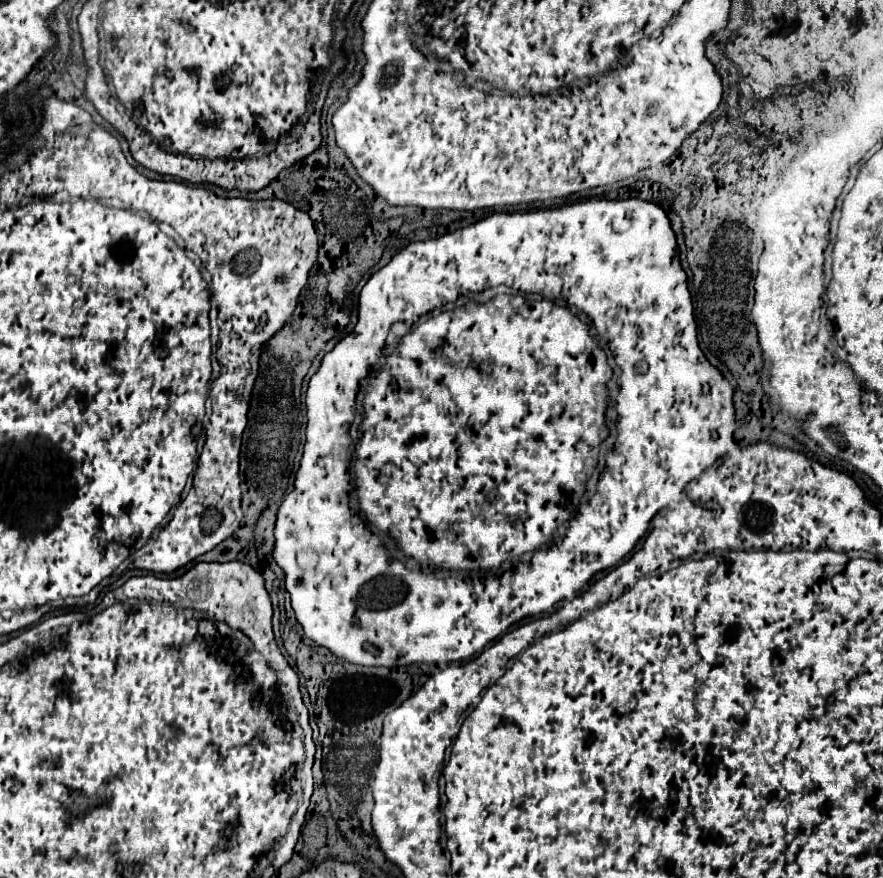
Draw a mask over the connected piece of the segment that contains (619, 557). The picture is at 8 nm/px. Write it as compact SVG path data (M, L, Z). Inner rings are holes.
M639 198L617 200L617 202L591 200L591 202L579 202L579 204L571 204L571 206L561 206L561 208L557 208L557 210L541 210L541 212L527 212L527 214L494 214L485 218L485 220L481 220L481 222L477 222L477 224L471 224L471 226L467 226L467 228L455 230L455 232L445 234L445 236L441 236L441 238L425 240L425 242L411 242L407 248L403 248L399 254L395 254L393 260L391 260L387 266L383 266L379 272L375 272L375 274L369 278L369 282L363 286L361 296L359 296L359 322L357 322L355 330L353 330L351 334L343 337L341 342L337 342L337 346L335 346L331 352L327 352L327 354L323 356L321 368L317 370L317 374L315 374L315 376L311 378L311 382L309 382L309 390L307 390L307 418L309 418L309 422L307 422L307 442L305 442L305 452L303 452L303 458L301 458L301 466L299 466L299 472L297 472L297 478L295 478L295 490L285 498L285 504L281 504L281 508L279 508L279 516L277 516L275 522L275 550L273 550L273 560L275 560L285 573L285 584L287 584L287 592L291 594L291 604L293 604L293 610L295 610L297 622L303 626L307 638L311 638L313 642L317 642L317 644L323 646L323 648L329 648L329 650L331 650L333 654L337 654L339 658L343 658L343 660L347 660L347 662L351 662L351 664L359 664L359 666L403 666L403 664L413 664L413 662L453 662L453 660L467 660L467 658L477 656L479 652L483 652L483 648L485 648L487 644L491 644L493 640L497 640L499 636L503 636L503 634L507 632L509 626L521 622L521 620L527 618L527 616L543 616L543 614L551 612L559 600L565 600L565 598L571 600L571 598L575 598L575 594L577 594L577 592L579 592L579 590L581 590L589 580L591 581L587 584L587 589L591 584L593 584L593 582L596 582L599 578L603 578L603 576L605 576L605 574L610 570L619 566L637 552L637 550L641 549L643 542L645 542L644 536L646 538L647 534L651 532L653 516L656 516L657 514L665 514L667 506L671 506L673 502L677 502L679 498L683 498L685 490L691 488L691 484L695 484L695 482L703 476L703 472L707 472L709 468L715 468L715 466L719 466L719 464L723 462L725 456L719 456L719 442L723 440L723 454L725 454L725 452L727 452L727 444L731 444L731 440L733 440L733 430L735 430L733 388L731 388L729 382L727 382L727 380L717 372L717 368L711 366L711 364L707 362L705 354L703 354L701 348L699 348L699 342L697 342L697 324L695 324L695 318L693 318L693 304L691 304L691 296L689 296L689 290L687 290L687 276L685 276L685 272L683 272L683 268L681 268L681 262L679 262L677 240L675 240L675 234L673 234L673 230L671 230L671 226L669 226L669 218L667 218L667 214L665 214L657 204L653 204L653 202L645 202L645 200L639 200ZM499 284L505 284L507 288L519 292L517 298L503 298L503 300L511 300L513 306L491 306L491 304L481 304L475 301L468 301L465 305L457 307L455 312L437 312L437 314L431 314L431 312L435 312L435 310L439 310L439 308L443 308L443 306L447 306L447 304L457 302L459 296L467 296L469 292L479 294L479 292L483 292L485 288L495 288L495 286L499 286ZM529 294L547 296L549 300L545 300L545 298L543 298L543 300L531 300L531 304L525 306L525 298L533 298L533 296L529 296ZM557 296L561 296L563 300L567 300L567 304L571 304L571 308L575 308L577 312L583 312L583 314L585 314L585 316L595 324L595 336L601 336L599 340L603 340L603 344L607 344L607 352L613 354L615 364L617 364L617 368L619 368L619 372L621 372L621 374L617 376L617 380L615 380L617 386L619 386L619 394L613 398L613 408L617 410L617 420L615 420L615 426L617 426L617 438L615 438L616 441L613 448L609 448L605 454L605 466L603 466L603 472L601 472L601 476L599 476L597 490L595 490L595 494L591 496L591 500L587 500L585 504L579 504L579 498L583 496L583 492L585 492L585 484L587 484L587 480L591 478L593 470L599 468L599 444L601 444L601 442L607 438L607 434L609 434L609 430L607 430L607 426L605 426L605 408L607 408L607 386L605 386L605 384L611 380L613 370L611 370L611 366L607 364L605 352L603 352L603 348L599 346L599 342L593 338L593 334L591 334L591 330L589 330L587 323L581 322L581 320L579 320L579 315L572 312L568 306L551 301L557 300ZM423 314L431 314L431 316L429 316L427 320L415 324L415 326L411 328L411 332L409 332L409 334L407 334L407 336L397 344L395 352L391 352L391 354L387 356L387 364L385 364L385 368L383 368L375 378L369 380L369 388L367 388L365 402L363 402L365 420L363 420L361 430L359 430L359 434L361 434L361 436L359 436L359 442L355 444L355 454L357 454L357 460L355 460L355 474L357 474L357 496L359 496L359 506L361 506L361 510L365 512L365 516L367 516L367 520L369 520L371 524L375 524L381 532L389 532L391 538L395 538L395 540L399 542L399 546L401 546L401 550L403 550L405 556L411 556L411 558L415 558L419 564L423 564L423 570L411 570L411 568L407 568L399 558L395 558L395 556L387 550L387 546L383 544L383 540L381 540L377 534L373 534L373 532L367 528L363 516L359 514L359 510L357 510L355 504L351 502L351 496L349 496L349 494L353 492L354 484L349 469L351 467L350 458L352 456L350 445L351 443L353 444L353 440L352 438L350 439L349 433L343 431L342 427L345 426L345 424L351 424L351 422L353 422L353 416L355 416L355 398L357 398L357 392L359 392L359 388L361 388L361 382L367 380L367 378L371 376L371 372L377 370L377 366L379 366L379 359L383 356L385 342L389 333L389 328L387 328L387 326L393 324L393 322L397 322L397 320L405 320L405 322L413 324L413 322L415 322L419 316L423 316ZM673 342L681 342L681 344L683 344L683 352L673 350ZM351 516L357 518L357 524L355 524L355 526L357 526L359 530L363 530L361 536L363 536L363 538L367 536L369 542L365 542L365 540L359 542L359 532L355 532L353 526L347 524ZM563 522L567 522L567 528L565 528L565 530L559 530L559 536L553 536L553 532L557 530L557 526L561 526ZM351 534L353 534L353 536L357 534L357 542L353 540ZM353 544L359 544L359 550L361 550L359 554L353 552L353 550L355 550ZM525 552L531 552L531 554L533 554L531 560L527 560L527 562L521 564L521 566L513 566L511 570L503 570L503 568L501 568L501 564L503 564L505 560L519 560L521 554L525 554Z

